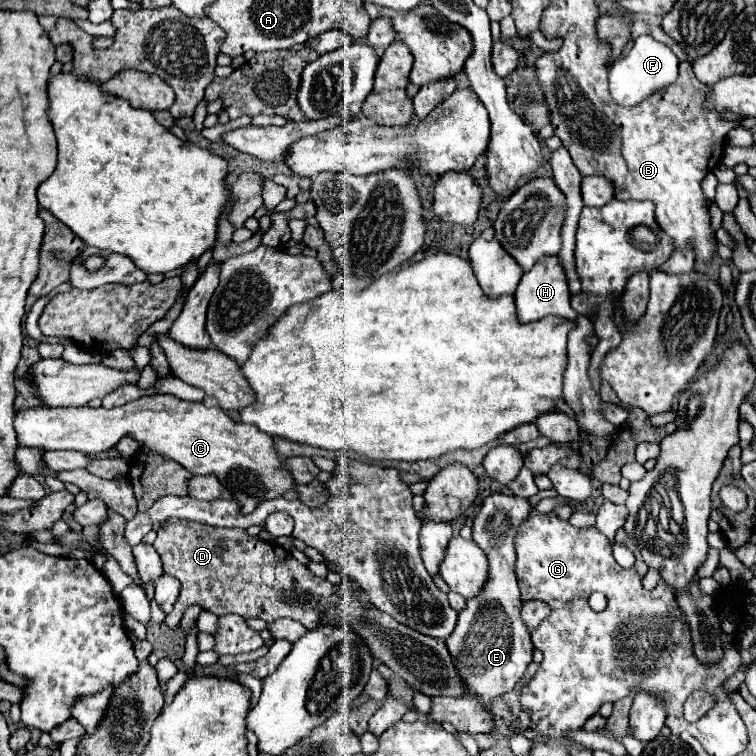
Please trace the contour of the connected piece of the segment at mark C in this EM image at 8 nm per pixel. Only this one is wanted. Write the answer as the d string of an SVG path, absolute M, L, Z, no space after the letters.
M172 394L142 396L134 402L128 402L120 408L112 408L112 410L106 410L106 408L96 408L94 410L90 406L82 406L82 408L46 408L46 406L22 408L14 416L14 428L16 428L16 434L18 434L18 446L38 448L42 452L48 452L48 450L78 450L78 452L84 452L84 454L100 454L100 452L116 446L120 438L130 434L140 444L144 444L148 450L176 460L178 464L182 464L192 474L196 474L196 472L212 474L214 472L218 476L218 480L222 480L222 484L226 484L226 488L230 488L230 492L234 496L234 502L240 506L242 514L254 512L254 508L262 500L280 498L288 490L296 490L296 482L290 476L290 470L282 464L284 460L280 458L280 454L276 450L276 442L274 442L272 436L268 436L266 432L262 432L254 424L234 422L222 408L206 408L204 404L184 402L184 400L180 400Z

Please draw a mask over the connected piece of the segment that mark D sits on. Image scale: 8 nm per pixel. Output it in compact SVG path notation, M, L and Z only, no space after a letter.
M164 520L158 528L156 552L162 558L164 572L178 578L182 584L174 612L170 612L170 616L164 620L172 630L180 626L184 612L194 604L216 616L234 612L244 618L262 618L266 622L292 618L302 622L306 628L318 628L324 624L348 624L352 632L358 634L370 648L372 656L386 664L396 676L406 680L414 690L430 698L474 696L464 678L458 674L452 656L442 640L424 636L400 624L376 606L362 606L358 600L360 590L356 584L352 584L346 596L340 596L336 586L332 586L326 578L314 576L290 554L290 550L278 544L268 544L260 538L252 538L240 528L210 528L190 520Z

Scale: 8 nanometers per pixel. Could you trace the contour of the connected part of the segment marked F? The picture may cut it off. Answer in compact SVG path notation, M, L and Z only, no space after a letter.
M638 36L634 40L632 50L628 56L618 58L608 72L608 82L610 82L610 96L618 106L632 108L640 104L642 100L650 98L654 92L670 86L678 78L678 64L680 60L676 54L662 42L656 42L650 36Z

